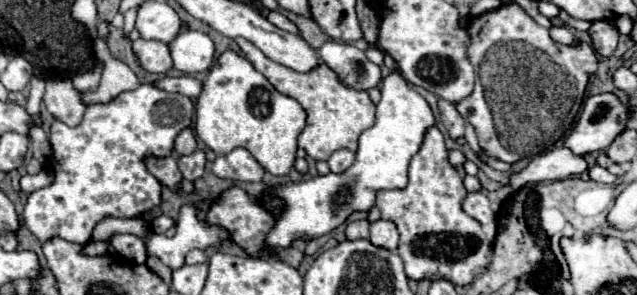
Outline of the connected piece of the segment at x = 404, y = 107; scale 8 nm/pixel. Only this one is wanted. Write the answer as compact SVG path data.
M392 72L382 82L382 100L376 106L376 124L360 134L356 160L342 174L328 172L326 176L314 176L302 182L276 184L262 194L280 198L284 208L278 218L274 218L272 230L266 234L266 244L274 248L290 248L296 240L318 240L332 232L352 212L370 212L376 194L380 190L398 190L408 184L408 164L418 152L424 132L434 124L434 114L428 102L408 86L408 82Z

